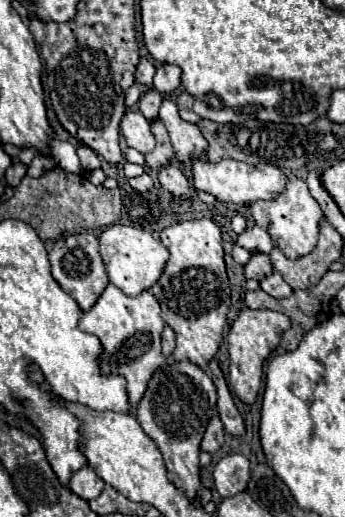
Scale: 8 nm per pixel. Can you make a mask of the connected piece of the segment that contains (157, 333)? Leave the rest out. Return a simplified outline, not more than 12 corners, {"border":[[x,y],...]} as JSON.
{"border":[[109,284],[79,328],[101,340],[101,370],[137,406],[165,362],[149,290]]}

